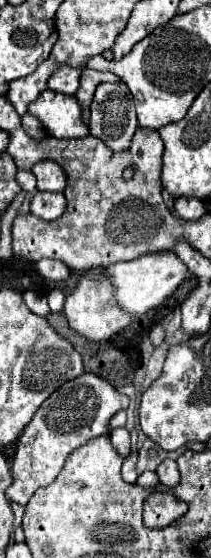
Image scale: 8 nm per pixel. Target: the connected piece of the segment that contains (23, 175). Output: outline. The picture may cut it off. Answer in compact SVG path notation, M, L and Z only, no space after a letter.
M17 171L17 181L23 191L35 191L35 175L31 171Z

